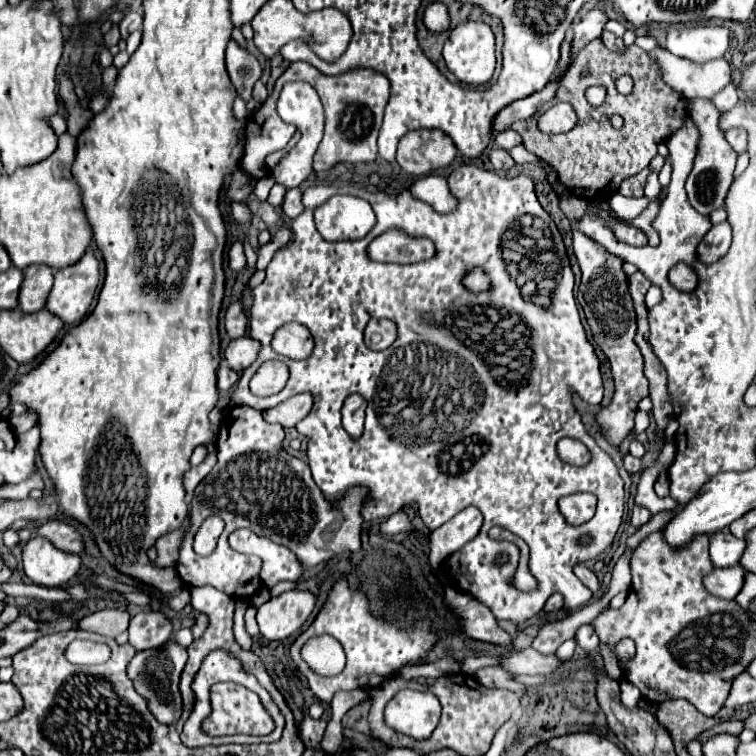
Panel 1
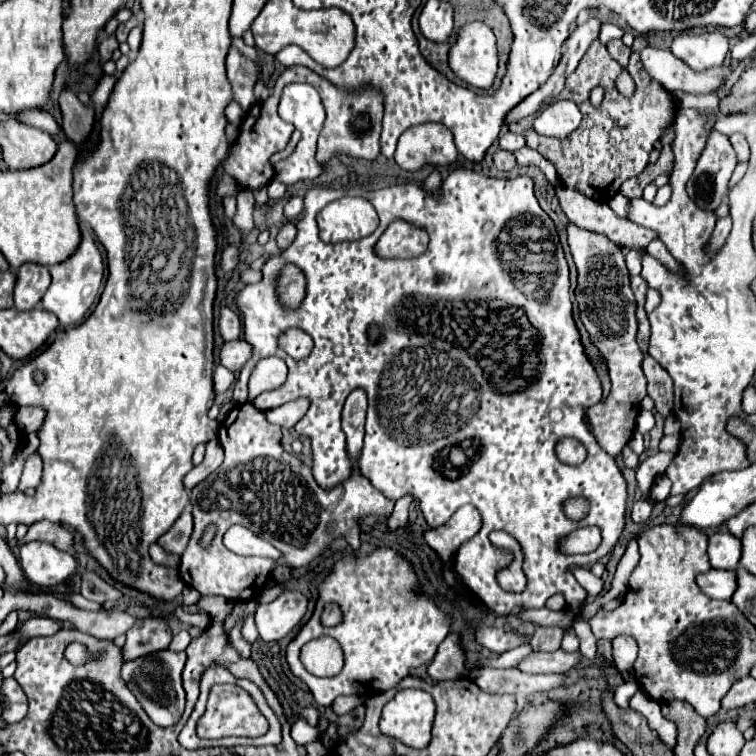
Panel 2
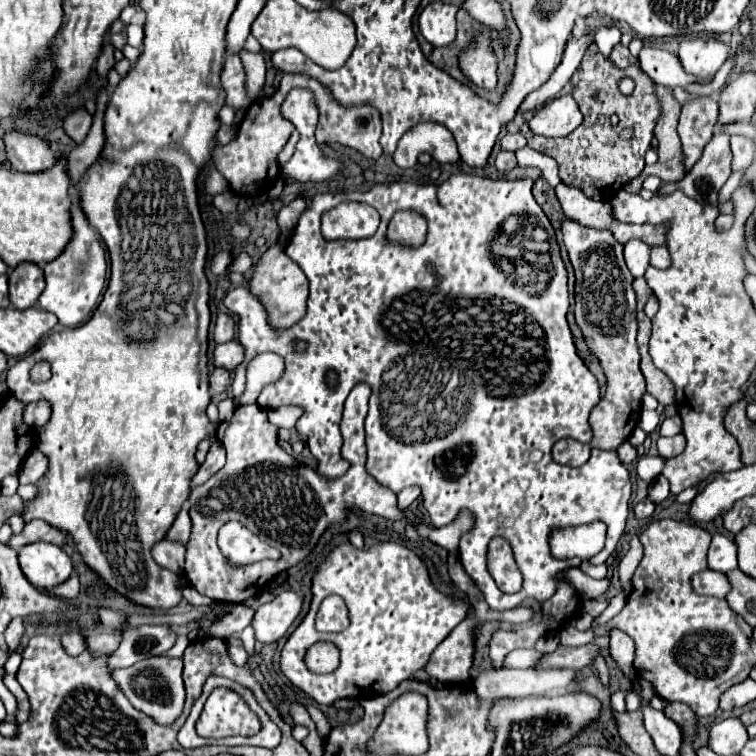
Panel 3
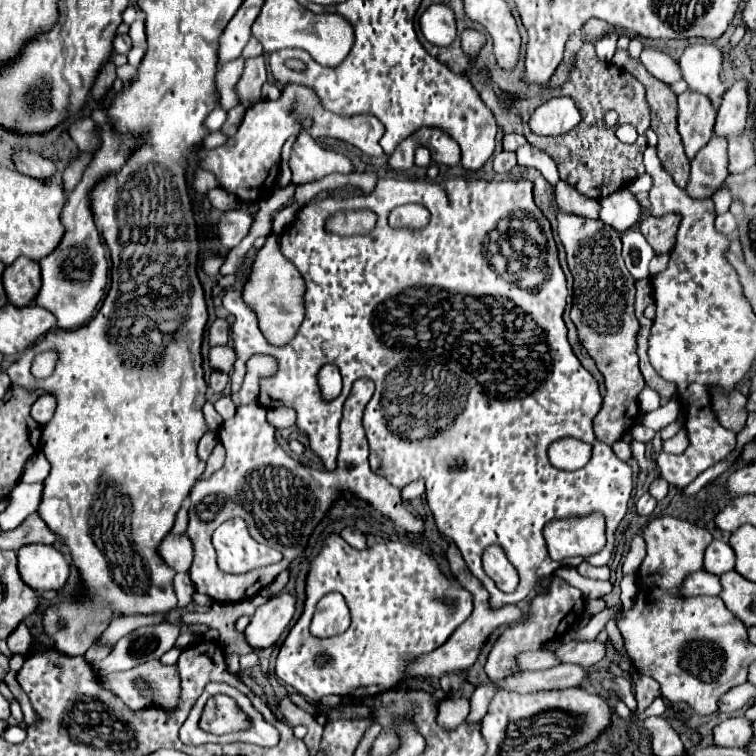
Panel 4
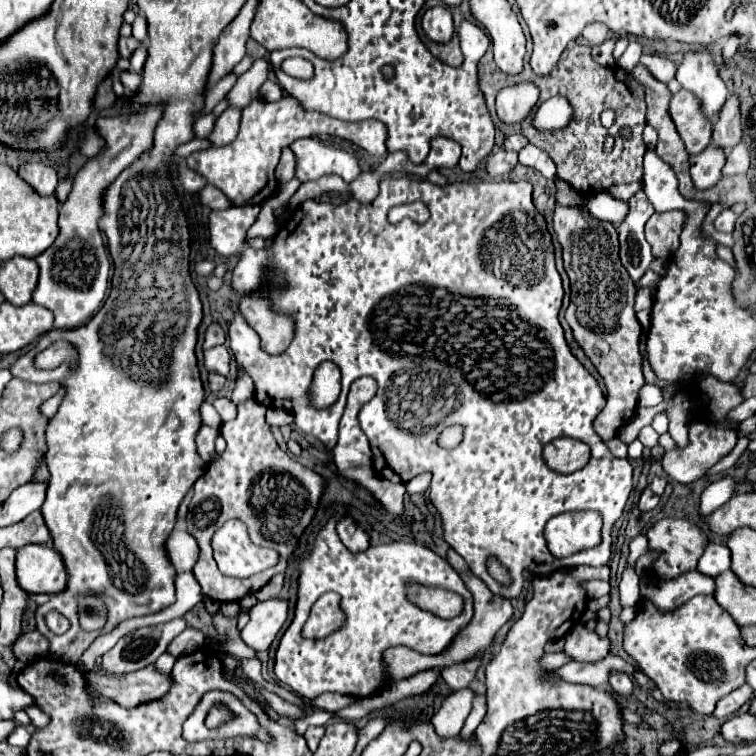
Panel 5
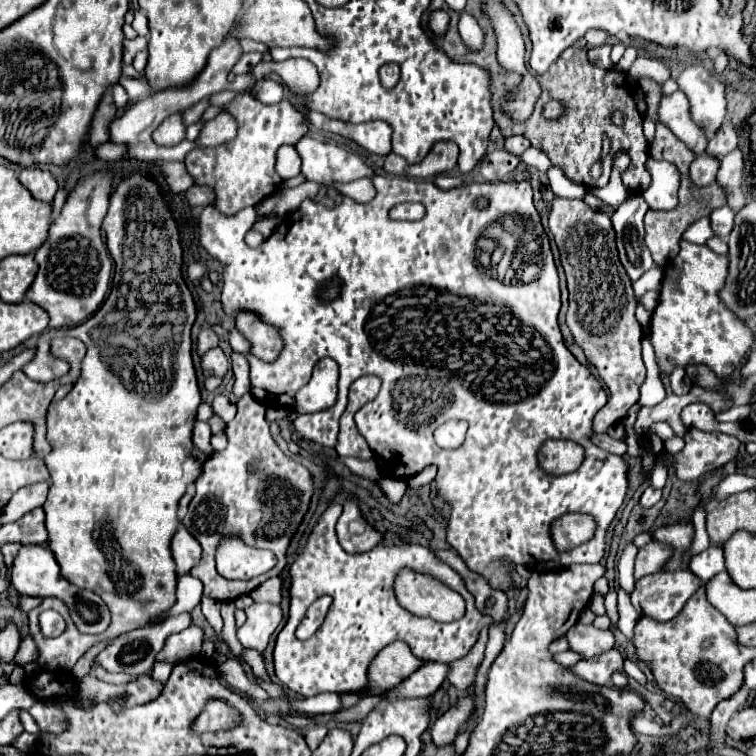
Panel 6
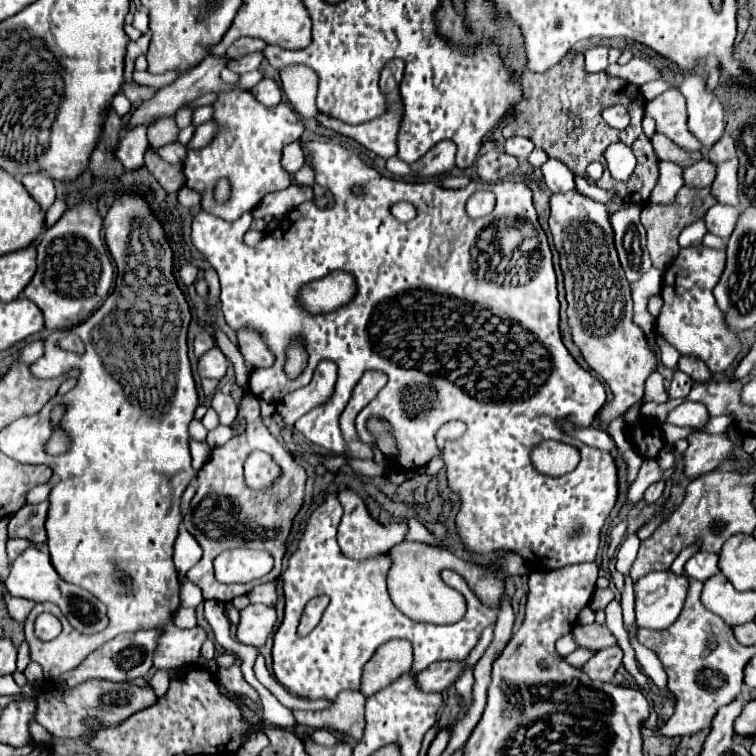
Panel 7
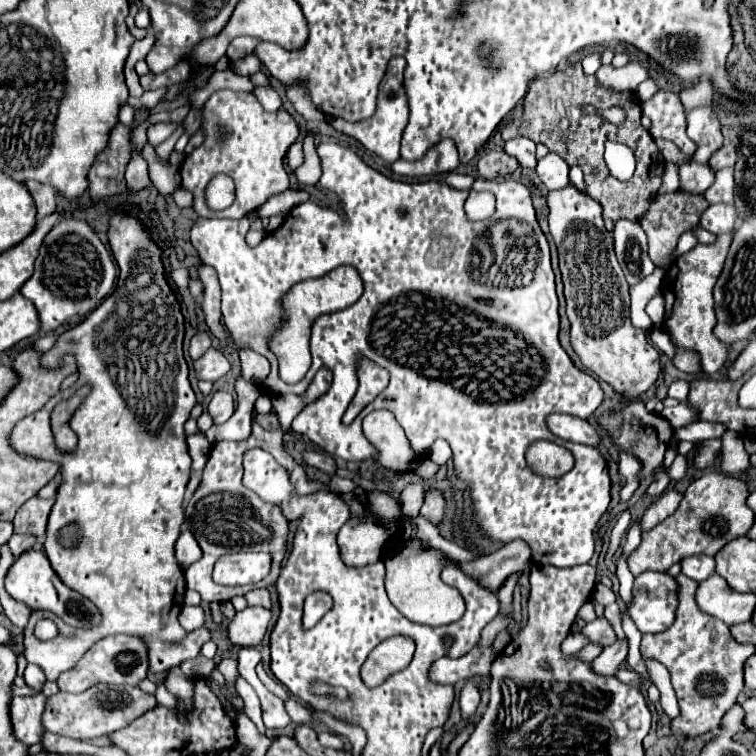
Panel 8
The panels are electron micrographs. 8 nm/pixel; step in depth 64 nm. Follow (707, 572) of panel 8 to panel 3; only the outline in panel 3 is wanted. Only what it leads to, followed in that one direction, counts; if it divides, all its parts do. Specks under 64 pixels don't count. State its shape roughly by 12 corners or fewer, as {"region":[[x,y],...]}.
{"region":[[714,534],[708,568],[730,572],[736,566],[736,542]]}

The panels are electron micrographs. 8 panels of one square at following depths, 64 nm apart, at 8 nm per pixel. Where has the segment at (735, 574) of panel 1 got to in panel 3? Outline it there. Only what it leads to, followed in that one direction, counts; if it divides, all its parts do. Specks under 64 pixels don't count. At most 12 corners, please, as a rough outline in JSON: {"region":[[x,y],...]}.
{"region":[[714,570],[698,572],[692,578],[694,592],[724,600],[728,576]]}

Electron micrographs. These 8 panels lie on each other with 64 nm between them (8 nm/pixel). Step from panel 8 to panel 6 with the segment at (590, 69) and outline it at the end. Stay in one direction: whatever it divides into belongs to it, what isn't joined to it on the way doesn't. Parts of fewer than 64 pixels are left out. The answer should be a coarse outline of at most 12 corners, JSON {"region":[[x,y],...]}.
{"region":[[608,44],[588,50],[592,64],[600,68],[612,68],[612,46]]}

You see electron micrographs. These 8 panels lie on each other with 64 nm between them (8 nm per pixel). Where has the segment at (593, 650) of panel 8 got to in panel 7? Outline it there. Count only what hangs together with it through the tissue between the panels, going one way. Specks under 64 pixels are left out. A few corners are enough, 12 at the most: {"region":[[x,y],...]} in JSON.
{"region":[[576,648],[564,656],[570,666],[580,668],[582,662],[590,658],[588,650]]}

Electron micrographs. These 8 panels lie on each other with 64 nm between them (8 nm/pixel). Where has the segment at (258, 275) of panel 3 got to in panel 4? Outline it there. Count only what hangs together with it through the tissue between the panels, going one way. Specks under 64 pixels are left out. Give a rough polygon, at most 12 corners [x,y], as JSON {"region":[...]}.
{"region":[[268,236],[242,296],[270,344],[304,320],[302,274]]}

